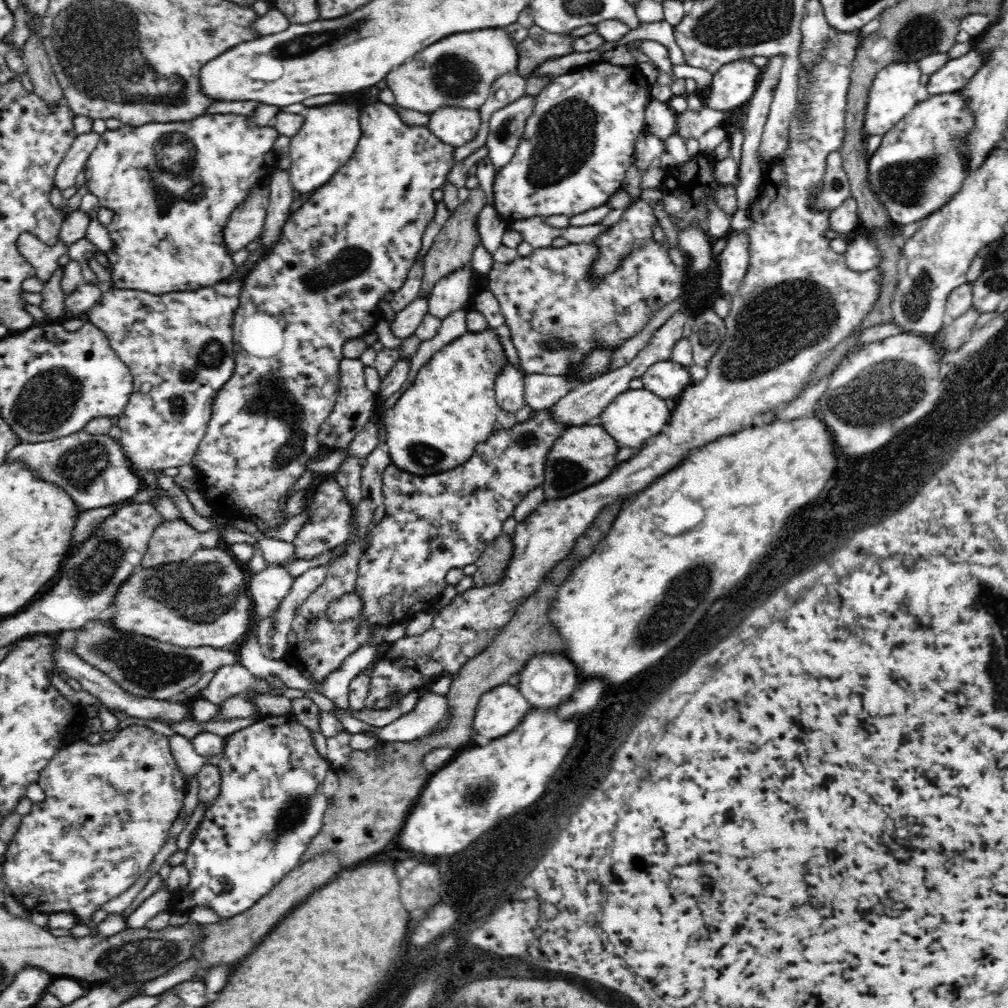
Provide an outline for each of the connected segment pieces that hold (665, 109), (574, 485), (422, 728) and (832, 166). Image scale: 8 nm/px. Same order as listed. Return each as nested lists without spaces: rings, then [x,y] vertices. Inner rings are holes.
[[[654,97],[650,98],[649,106],[645,113],[647,132],[652,136],[666,142],[677,133],[677,114],[673,112],[668,103],[660,102]]]
[[[602,423],[571,426],[553,442],[545,462],[545,479],[542,483],[546,500],[553,501],[584,490],[587,486],[606,478],[618,465],[616,453],[621,446],[606,433]]]
[[[429,692],[408,713],[390,724],[377,728],[377,738],[388,742],[410,742],[424,737],[444,716],[448,709],[448,695]]]
[[[830,152],[826,156],[826,172],[822,178],[822,190],[810,198],[810,209],[814,211],[834,210],[850,198],[848,175],[843,170],[840,153]]]

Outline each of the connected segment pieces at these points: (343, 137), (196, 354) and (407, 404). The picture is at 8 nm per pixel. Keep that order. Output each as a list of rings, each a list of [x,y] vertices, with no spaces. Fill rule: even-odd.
[[[355,100],[338,104],[324,105],[323,107],[310,107],[304,111],[305,120],[301,130],[291,138],[289,157],[291,168],[288,170],[290,181],[294,190],[301,192],[314,192],[326,182],[329,182],[337,171],[350,160],[351,154],[357,148],[362,137],[360,126],[360,108]]]
[[[244,276],[194,291],[161,295],[110,286],[104,288],[98,302],[87,312],[88,322],[106,333],[110,346],[132,373],[134,390],[119,415],[117,425],[121,428],[121,437],[118,441],[139,475],[180,468],[192,462],[204,438],[214,397],[234,374],[233,316],[240,306],[242,286]]]
[[[492,328],[475,333],[466,331],[460,338],[457,338],[454,342],[450,342],[450,344],[446,344],[442,350],[436,352],[436,354],[428,360],[428,364],[422,366],[422,368],[418,370],[418,376],[416,376],[414,383],[410,387],[402,390],[404,394],[402,394],[402,396],[398,398],[398,402],[384,414],[383,422],[385,424],[384,429],[386,429],[386,443],[384,447],[387,448],[388,453],[390,453],[391,464],[396,465],[399,469],[412,473],[413,475],[429,477],[430,475],[446,472],[446,470],[453,471],[454,469],[458,469],[460,464],[468,462],[468,458],[474,454],[476,446],[478,446],[480,442],[484,442],[486,438],[490,438],[490,435],[494,432],[496,414],[498,414],[497,408],[496,412],[494,412],[494,406],[497,406],[497,400],[494,400],[494,398],[496,398],[496,396],[494,396],[494,387],[495,381],[497,380],[496,376],[498,376],[500,370],[506,366],[507,358],[506,355],[504,355],[506,352],[507,350],[504,348],[504,345],[502,345],[502,341],[498,340],[498,333]]]

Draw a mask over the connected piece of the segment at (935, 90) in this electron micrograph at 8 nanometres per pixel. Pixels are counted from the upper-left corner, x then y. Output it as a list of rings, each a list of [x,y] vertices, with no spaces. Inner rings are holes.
[[[970,51],[960,58],[950,58],[936,74],[930,75],[929,83],[922,89],[922,97],[960,91],[970,82],[978,68],[982,68],[982,53]]]

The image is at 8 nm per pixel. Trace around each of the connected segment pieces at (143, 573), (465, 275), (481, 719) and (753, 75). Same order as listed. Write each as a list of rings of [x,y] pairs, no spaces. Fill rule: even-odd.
[[[214,548],[195,550],[189,559],[158,567],[139,567],[118,587],[110,625],[184,649],[236,646],[254,624],[245,568],[228,552]]]
[[[470,265],[447,274],[428,295],[428,313],[444,320],[453,312],[469,307],[476,281]]]
[[[506,682],[495,686],[480,697],[473,728],[478,734],[493,741],[512,733],[530,709],[526,697],[517,687]]]
[[[750,59],[725,64],[713,74],[708,91],[700,95],[704,106],[712,112],[730,111],[750,102],[761,81],[763,68]]]

